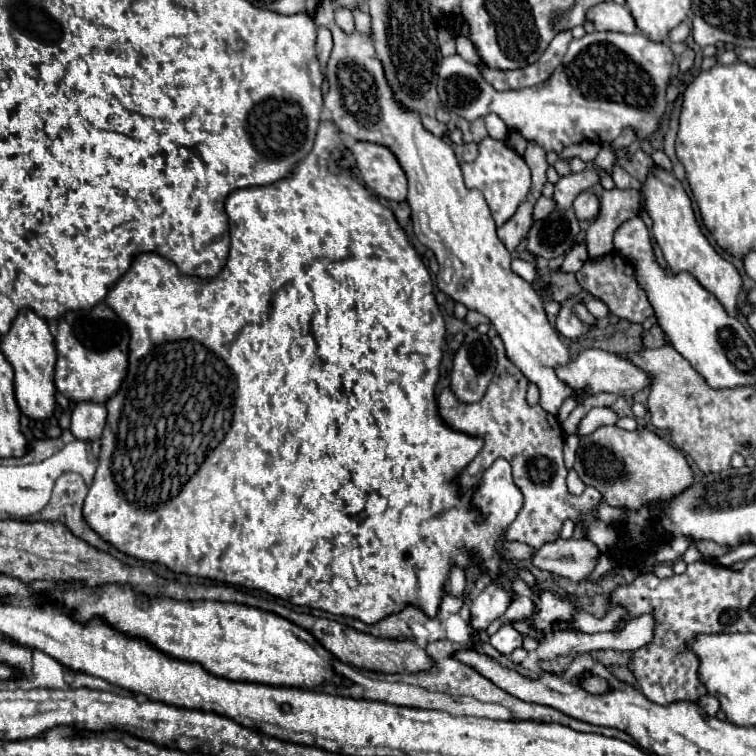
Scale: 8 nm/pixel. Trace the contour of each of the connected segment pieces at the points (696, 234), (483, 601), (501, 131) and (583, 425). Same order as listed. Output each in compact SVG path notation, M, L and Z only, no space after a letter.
M655 167L653 173L643 183L643 195L645 195L645 207L653 219L653 235L663 251L663 257L669 265L669 269L677 273L691 273L707 291L711 291L719 303L725 307L725 311L735 317L737 315L737 299L743 291L743 279L733 263L723 259L707 241L707 237L701 233L701 227L695 219L693 205L689 195L685 193L683 185L673 177L673 173L667 173L665 169Z
M489 583L471 603L471 621L469 625L475 631L483 631L489 627L491 621L499 619L511 603L509 585Z
M487 115L485 117L485 125L487 125L487 131L489 131L489 135L493 137L493 139L499 139L499 141L503 141L505 137L507 137L507 125L503 123L503 119L499 119L497 115Z
M595 407L591 409L577 425L577 435L591 435L595 429L603 425L615 425L617 415L609 407Z

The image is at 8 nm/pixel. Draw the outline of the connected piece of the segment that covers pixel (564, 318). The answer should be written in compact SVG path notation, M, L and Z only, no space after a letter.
M585 290L575 296L570 296L563 305L561 305L561 311L557 315L557 321L555 321L555 329L563 335L563 337L569 337L569 339L577 339L581 335L585 335L591 327L587 327L585 323L581 323L577 319L577 315L571 311L571 307L575 305L576 302L579 302L586 296L588 293Z

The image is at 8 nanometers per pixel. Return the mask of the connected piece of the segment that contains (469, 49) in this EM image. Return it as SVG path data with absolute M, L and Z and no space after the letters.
M457 37L457 53L459 53L467 63L473 63L473 65L481 63L481 57L479 57L475 45L473 45L467 37Z

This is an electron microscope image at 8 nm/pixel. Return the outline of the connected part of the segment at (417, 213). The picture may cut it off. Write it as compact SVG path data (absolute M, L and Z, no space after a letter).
M321 3L313 19L317 25L327 27L335 41L327 67L329 93L325 95L325 109L341 131L361 141L381 143L399 159L409 179L407 201L411 207L415 237L435 253L441 265L437 285L441 285L447 297L459 299L467 305L467 309L475 309L491 319L491 325L497 329L511 363L515 363L519 371L539 387L539 405L547 413L555 415L569 397L583 403L589 395L587 389L573 389L555 373L557 367L573 361L569 349L561 343L557 331L549 323L537 291L513 273L511 253L497 237L489 207L481 191L465 187L453 149L443 139L425 131L419 115L403 111L391 99L391 89L387 87L383 65L375 55L371 37L363 37L357 31L353 35L345 35L337 27L329 3Z

